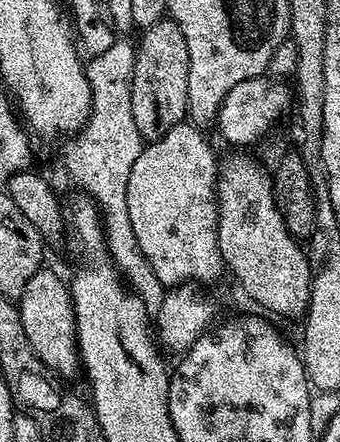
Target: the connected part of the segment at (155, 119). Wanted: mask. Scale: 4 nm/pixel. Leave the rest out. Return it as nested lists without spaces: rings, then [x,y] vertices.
[[[166,18],[155,22],[140,33],[141,44],[136,45],[137,57],[131,86],[131,112],[135,114],[135,124],[139,126],[142,141],[152,142],[163,138],[167,130],[186,119],[187,106],[187,70],[189,55],[183,30],[172,20]]]

